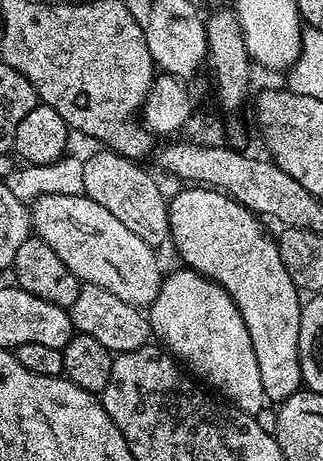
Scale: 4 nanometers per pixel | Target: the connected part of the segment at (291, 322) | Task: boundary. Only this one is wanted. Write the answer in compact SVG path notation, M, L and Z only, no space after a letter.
M182 187L182 190L174 198L172 196L169 198L168 208L170 210L170 237L172 238L172 245L174 241L175 251L182 256L181 264L187 269L193 269L202 273L209 281L219 285L236 303L240 315L244 319L244 327L248 327L248 336L252 339L252 351L256 351L256 367L260 371L260 383L264 387L264 395L267 402L281 403L288 400L293 393L297 393L304 385L302 368L300 367L300 319L302 318L303 302L301 300L298 301L300 291L294 286L292 279L288 279L288 271L284 271L284 263L280 263L280 251L278 250L277 240L273 236L269 237L266 234L266 229L262 226L265 224L259 220L251 209L244 208L239 201L234 201L226 194L219 193L213 187Z

